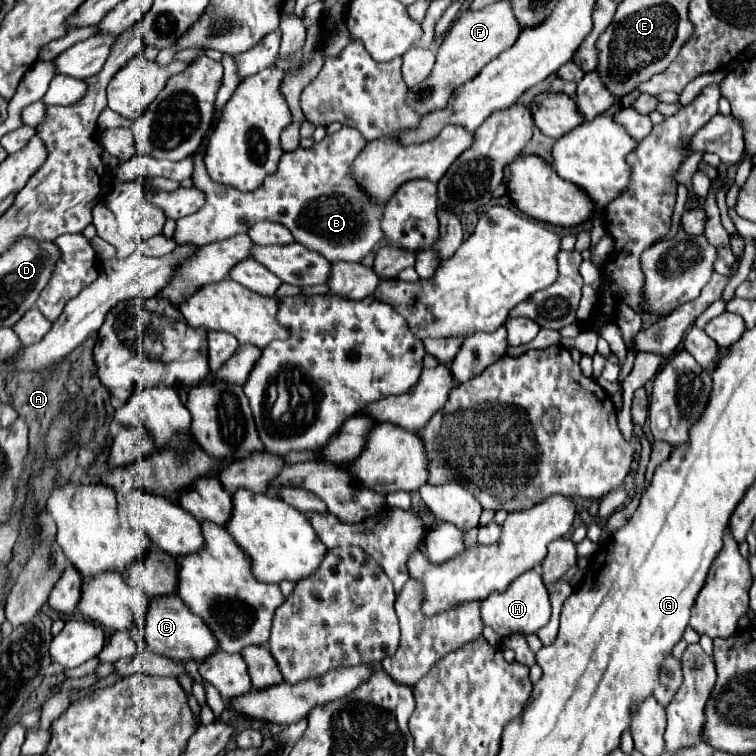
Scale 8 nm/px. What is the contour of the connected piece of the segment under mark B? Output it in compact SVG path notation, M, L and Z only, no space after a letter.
M343 126L339 132L325 136L313 148L297 148L285 152L279 168L259 190L241 194L239 190L223 190L215 186L203 170L203 154L195 158L193 184L205 194L205 204L195 214L177 220L173 238L177 244L195 242L195 246L225 240L247 232L257 222L279 222L291 230L295 242L317 250L329 262L361 262L375 244L383 240L381 216L383 206L375 202L353 178L351 164L367 146L367 140L355 130Z

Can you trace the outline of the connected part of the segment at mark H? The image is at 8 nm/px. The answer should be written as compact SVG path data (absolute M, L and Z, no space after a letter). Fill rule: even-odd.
M529 570L527 574L521 574L511 582L511 586L505 592L493 592L487 596L481 604L481 618L487 626L491 626L499 636L509 634L535 634L539 628L543 628L551 618L551 604L549 604L549 592L541 580L541 574L537 570Z

